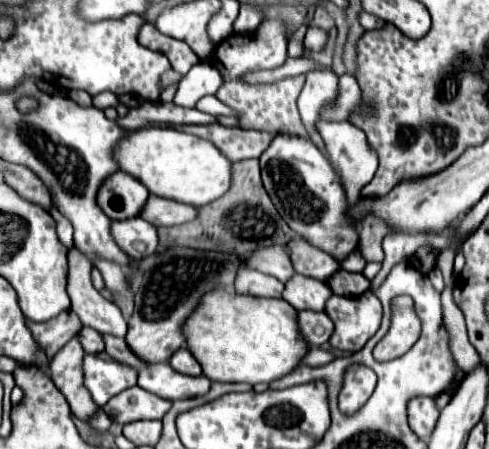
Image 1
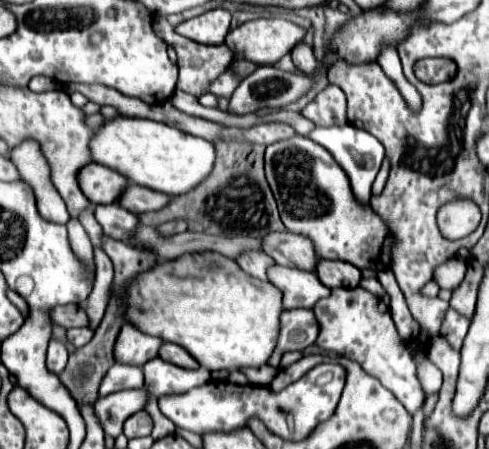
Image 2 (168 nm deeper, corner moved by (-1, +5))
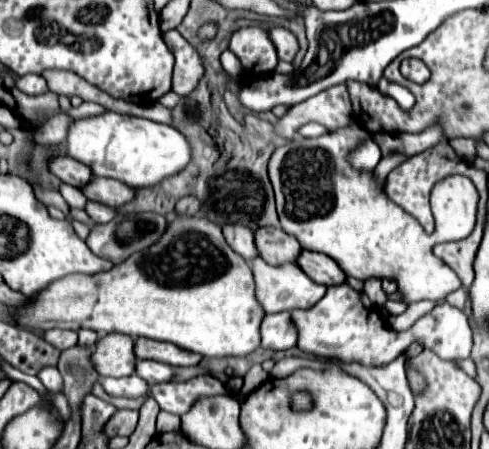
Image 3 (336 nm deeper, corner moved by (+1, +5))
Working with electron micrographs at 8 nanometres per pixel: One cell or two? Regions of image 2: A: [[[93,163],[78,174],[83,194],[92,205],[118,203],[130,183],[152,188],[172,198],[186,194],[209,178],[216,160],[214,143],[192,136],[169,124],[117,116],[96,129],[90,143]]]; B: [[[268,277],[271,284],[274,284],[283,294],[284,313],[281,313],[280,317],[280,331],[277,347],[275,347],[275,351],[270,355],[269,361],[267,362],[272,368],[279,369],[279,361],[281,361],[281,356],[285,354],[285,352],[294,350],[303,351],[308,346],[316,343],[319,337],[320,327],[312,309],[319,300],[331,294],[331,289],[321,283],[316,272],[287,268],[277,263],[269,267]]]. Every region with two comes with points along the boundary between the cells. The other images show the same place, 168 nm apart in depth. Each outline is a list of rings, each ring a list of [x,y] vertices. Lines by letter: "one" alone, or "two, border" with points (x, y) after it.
A: two, border (93, 163), (100, 163), (116, 169), (130, 182)
B: two, border (311, 309), (297, 307), (284, 310)

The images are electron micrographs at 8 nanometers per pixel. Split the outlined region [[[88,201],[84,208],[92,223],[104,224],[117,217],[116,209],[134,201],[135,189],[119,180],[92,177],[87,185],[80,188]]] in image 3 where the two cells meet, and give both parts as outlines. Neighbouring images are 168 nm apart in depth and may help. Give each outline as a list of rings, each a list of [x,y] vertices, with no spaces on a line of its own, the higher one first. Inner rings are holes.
[[[97,176],[92,177],[92,181],[80,189],[88,201],[98,202],[114,209],[134,201],[135,196],[135,189],[126,186],[123,182]]]
[[[87,201],[84,211],[92,223],[104,224],[117,217],[116,209],[94,201]]]

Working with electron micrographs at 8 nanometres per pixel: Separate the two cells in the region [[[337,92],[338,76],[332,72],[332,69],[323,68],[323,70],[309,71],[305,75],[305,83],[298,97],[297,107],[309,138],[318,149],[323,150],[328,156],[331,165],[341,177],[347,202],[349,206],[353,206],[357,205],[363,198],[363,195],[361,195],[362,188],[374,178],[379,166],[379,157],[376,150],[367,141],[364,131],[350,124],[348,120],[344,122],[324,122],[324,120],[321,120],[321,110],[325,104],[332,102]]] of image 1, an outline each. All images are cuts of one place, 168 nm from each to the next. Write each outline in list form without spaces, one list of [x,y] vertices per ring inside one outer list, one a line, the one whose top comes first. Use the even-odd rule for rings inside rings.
[[[323,68],[323,70],[306,73],[302,92],[297,100],[297,107],[309,138],[320,150],[324,150],[324,142],[317,134],[315,123],[321,121],[321,110],[325,104],[332,102],[337,92],[338,76],[332,72],[332,69]]]
[[[348,120],[344,122],[317,121],[315,129],[324,142],[323,152],[328,156],[331,165],[341,177],[349,206],[357,205],[363,198],[362,188],[372,181],[376,170],[378,170],[379,157],[376,150],[367,141],[364,131],[350,124]]]

